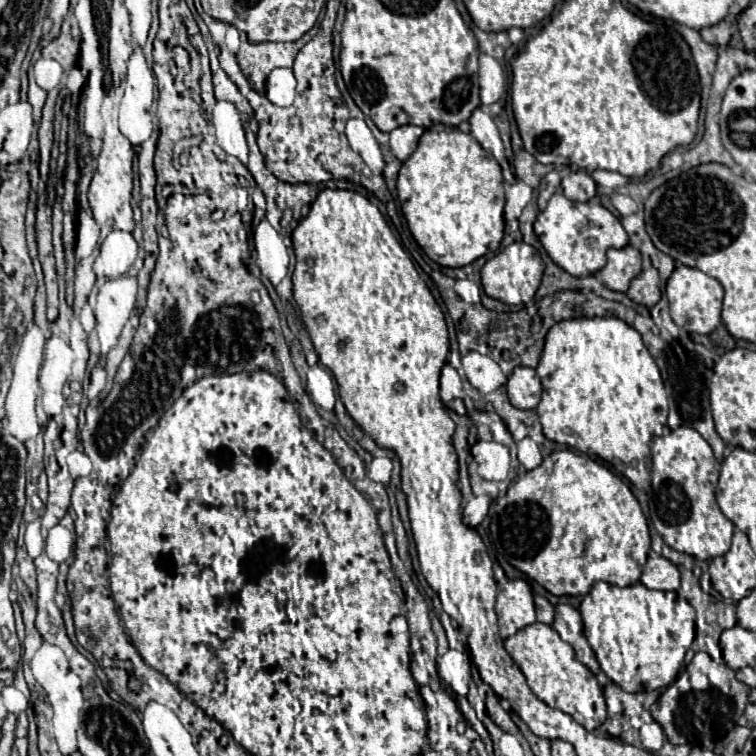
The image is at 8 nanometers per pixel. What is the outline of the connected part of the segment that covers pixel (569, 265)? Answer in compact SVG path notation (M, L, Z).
M556 191L548 207L538 215L534 231L548 251L548 255L570 275L596 275L606 265L606 251L610 247L628 245L628 235L616 215L602 205L570 201L562 191Z

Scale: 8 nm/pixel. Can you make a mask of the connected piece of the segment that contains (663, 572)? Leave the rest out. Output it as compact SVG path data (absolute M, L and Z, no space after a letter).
M650 555L646 567L642 567L640 581L648 589L678 591L680 589L680 571L672 561L664 559L660 555Z

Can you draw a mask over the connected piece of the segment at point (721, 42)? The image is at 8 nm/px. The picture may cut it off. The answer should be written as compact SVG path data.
M724 19L712 27L704 27L700 31L702 39L706 43L712 43L712 45L718 45L718 47L724 47L726 43L730 43L730 37L732 37L732 25L734 21L732 19Z

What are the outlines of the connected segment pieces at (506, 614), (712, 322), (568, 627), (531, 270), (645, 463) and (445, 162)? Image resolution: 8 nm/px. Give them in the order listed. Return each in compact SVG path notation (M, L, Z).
M522 579L500 585L496 597L496 615L502 639L508 639L518 629L536 621L530 585Z
M680 265L674 269L666 283L666 295L670 301L670 315L678 327L684 327L688 333L712 333L722 323L722 297L724 289L718 279L702 273L700 269L692 269Z
M556 605L556 615L554 615L554 623L552 627L558 631L558 635L572 645L572 649L576 651L576 657L592 671L598 673L600 665L596 661L594 651L590 649L586 637L584 637L584 627L582 627L582 617L578 613L578 609L574 609L572 605Z
M518 241L518 243L504 247L498 255L488 259L480 273L482 273L482 287L484 287L486 295L500 299L508 305L518 305L518 303L530 301L534 297L534 293L542 281L544 265L542 265L542 257L538 253L538 249L534 249L528 243Z
M576 317L556 323L548 335L546 345L536 367L542 379L542 401L536 411L544 427L544 435L560 445L570 445L582 453L596 455L612 463L632 485L650 491L650 439L664 433L668 419L668 395L656 361L646 349L642 335L618 317Z
M451 128L450 131L440 131L440 133L426 129L420 143L418 143L418 147L416 147L416 151L402 163L402 171L398 175L398 199L402 201L402 213L406 217L406 223L408 223L408 229L412 233L412 237L424 249L424 253L442 267L466 267L472 261L476 261L478 257L484 257L490 251L498 251L498 247L500 247L500 241L504 237L504 201L506 201L504 199L502 169L500 169L498 161L494 159L494 155L490 155L486 149L482 149L482 145L470 133L462 133L458 129L452 129L451 131Z

